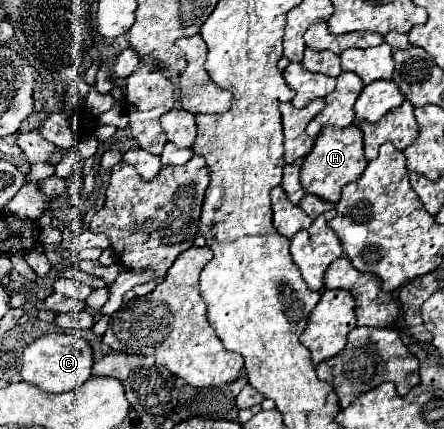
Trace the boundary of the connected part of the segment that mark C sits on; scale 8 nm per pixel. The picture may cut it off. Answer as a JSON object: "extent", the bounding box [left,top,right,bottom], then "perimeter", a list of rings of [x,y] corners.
{"extent":[21,333,93,393],"perimeter":[[[49,333],[25,347],[21,377],[23,381],[37,385],[45,393],[65,393],[83,385],[91,377],[91,367],[93,367],[93,349],[83,337],[71,333]]]}

